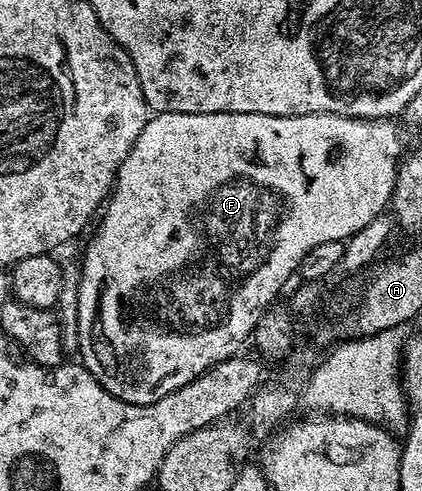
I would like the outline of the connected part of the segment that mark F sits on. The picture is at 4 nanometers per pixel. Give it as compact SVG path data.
M215 112L214 114L158 114L154 113L148 124L143 128L143 132L139 132L139 140L135 140L135 144L131 148L131 152L127 156L127 160L123 160L123 164L117 170L117 177L113 183L113 189L103 206L103 213L100 215L99 221L96 223L97 231L93 234L93 239L89 242L89 247L85 250L85 259L81 262L81 279L77 282L77 307L75 313L77 316L77 336L76 341L79 343L79 358L86 370L91 372L91 376L95 376L95 380L99 380L99 384L103 388L107 388L107 392L111 392L111 396L115 396L124 402L131 404L139 404L146 406L155 400L163 400L163 396L167 396L171 392L175 392L179 388L183 388L183 384L187 384L191 380L195 380L205 371L210 370L217 362L221 362L225 358L232 358L238 353L237 350L241 345L250 341L251 335L260 317L270 305L278 301L277 293L285 286L285 281L292 274L296 275L301 268L301 261L307 252L311 252L311 248L315 248L319 244L323 244L326 240L339 240L344 242L350 238L355 232L359 232L359 228L363 228L367 224L371 224L371 220L375 220L375 216L386 213L387 207L390 205L393 189L395 188L395 180L397 179L397 167L403 158L403 149L401 150L401 134L397 131L396 121L393 120L374 120L371 118L348 118L347 116L335 116L334 114L304 114L303 116L271 116L270 114L224 114L223 112Z

